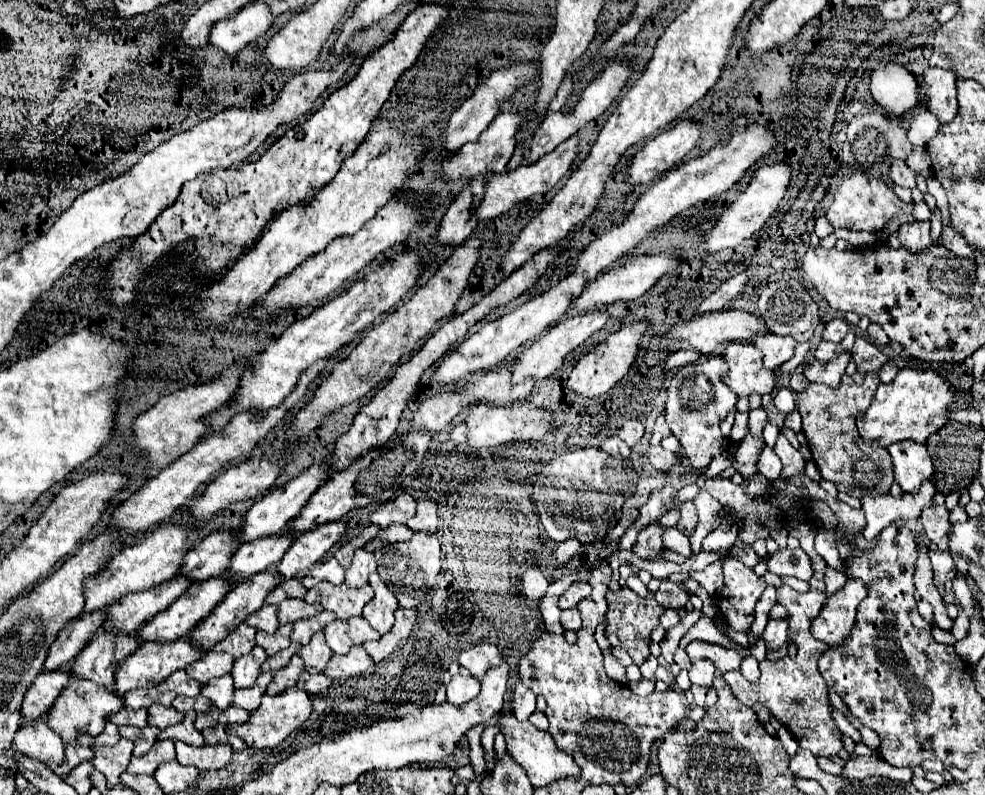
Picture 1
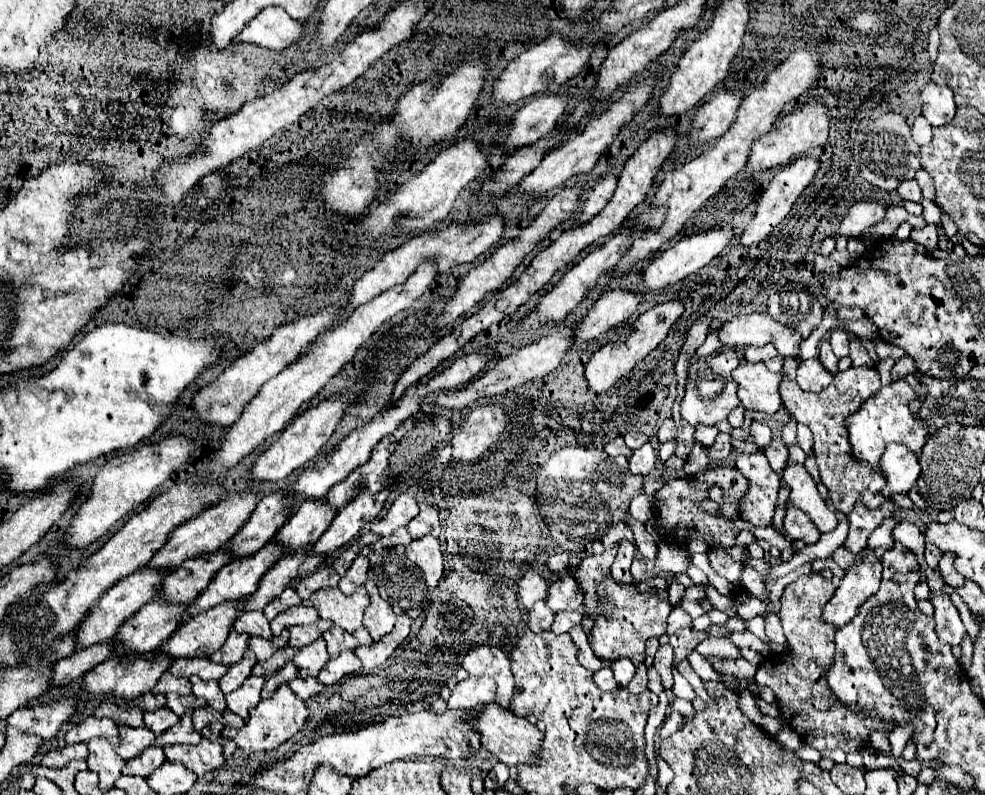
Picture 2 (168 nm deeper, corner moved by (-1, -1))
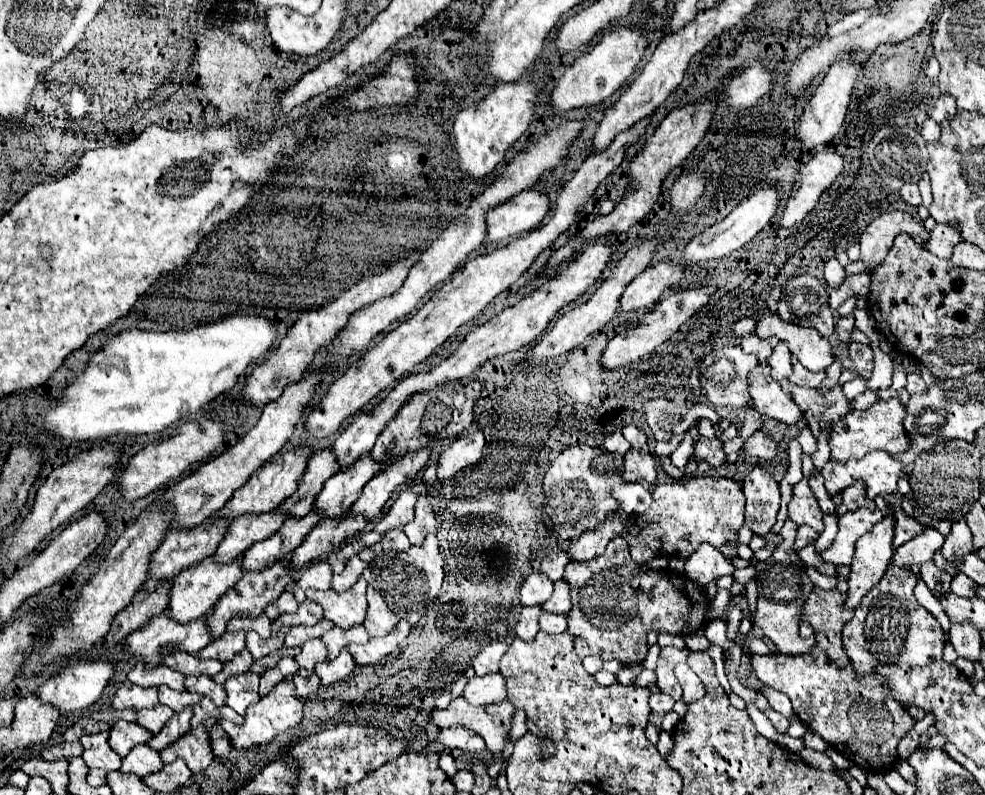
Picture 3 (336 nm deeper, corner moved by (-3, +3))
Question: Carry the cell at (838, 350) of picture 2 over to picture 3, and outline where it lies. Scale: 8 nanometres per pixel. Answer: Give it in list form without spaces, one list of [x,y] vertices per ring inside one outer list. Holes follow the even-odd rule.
[[[847,315],[847,317],[839,317],[837,323],[835,323],[835,333],[839,337],[839,341],[843,343],[849,343],[849,337],[851,337],[851,329],[855,325],[855,319],[853,315]]]

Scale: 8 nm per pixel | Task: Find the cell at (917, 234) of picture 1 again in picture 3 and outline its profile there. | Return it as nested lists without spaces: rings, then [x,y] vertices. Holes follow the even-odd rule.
[[[935,225],[935,229],[931,231],[929,239],[925,241],[927,251],[931,251],[937,257],[951,257],[955,243],[961,241],[961,235],[957,235],[957,229],[949,227],[949,225]]]

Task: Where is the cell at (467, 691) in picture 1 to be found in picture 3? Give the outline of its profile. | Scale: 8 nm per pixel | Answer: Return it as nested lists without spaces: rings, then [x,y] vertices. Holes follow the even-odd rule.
[[[489,673],[483,677],[471,677],[469,683],[463,689],[463,697],[471,705],[491,705],[491,703],[501,703],[505,699],[505,679],[503,675]]]

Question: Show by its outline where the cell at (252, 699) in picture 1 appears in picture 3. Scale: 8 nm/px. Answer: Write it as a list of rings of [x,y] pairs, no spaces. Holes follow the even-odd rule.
[[[251,671],[243,673],[241,677],[231,677],[223,687],[227,691],[227,705],[239,715],[245,715],[247,707],[261,699],[257,693],[259,675]]]

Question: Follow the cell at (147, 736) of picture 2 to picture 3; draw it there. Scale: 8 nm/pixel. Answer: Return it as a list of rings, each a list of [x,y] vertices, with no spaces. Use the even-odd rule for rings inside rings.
[[[115,721],[115,725],[111,727],[111,737],[109,737],[109,745],[111,749],[115,749],[121,757],[125,757],[133,747],[147,743],[153,737],[153,733],[145,727],[141,727],[139,723],[129,723],[129,721]]]

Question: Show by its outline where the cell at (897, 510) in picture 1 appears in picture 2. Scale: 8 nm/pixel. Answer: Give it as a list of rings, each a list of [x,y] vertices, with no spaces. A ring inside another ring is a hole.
[[[861,501],[855,505],[855,509],[849,513],[849,535],[843,543],[845,549],[849,549],[853,555],[859,555],[867,547],[869,535],[883,523],[883,519],[895,515],[893,501],[885,501],[877,509],[867,509]]]

